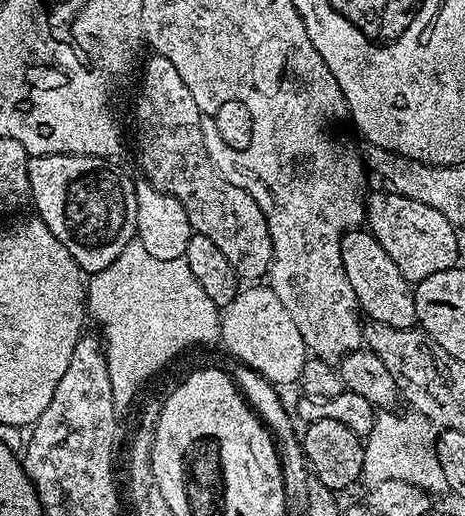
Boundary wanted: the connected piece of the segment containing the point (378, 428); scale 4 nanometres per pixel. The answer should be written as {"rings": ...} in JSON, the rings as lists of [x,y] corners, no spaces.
{"rings":[[[407,409],[407,414],[382,412],[375,417],[372,432],[364,439],[364,464],[362,478],[367,483],[384,480],[402,480],[404,484],[416,484],[431,496],[447,489],[444,468],[436,456],[436,427],[417,410]]]}

